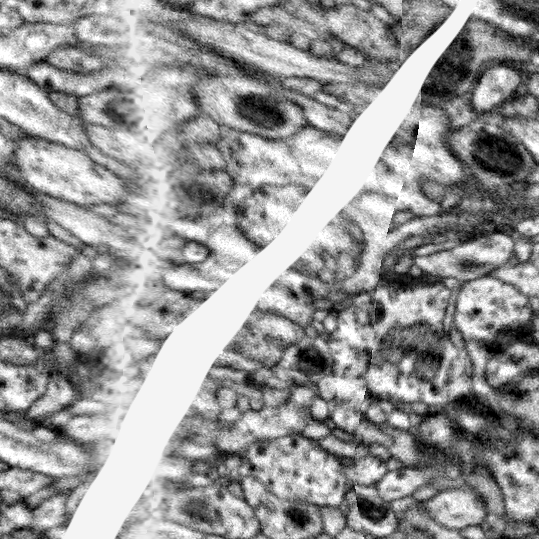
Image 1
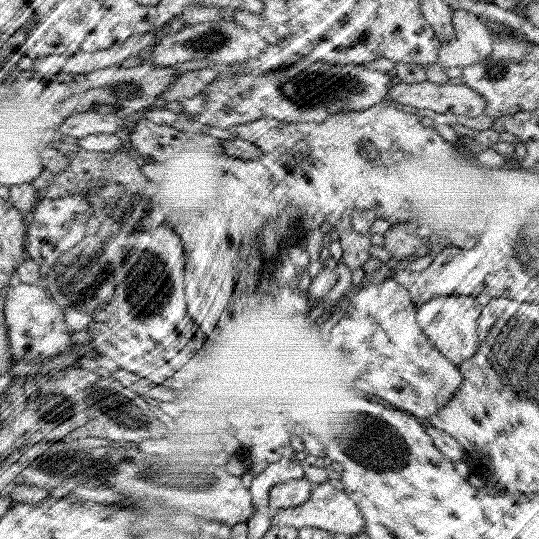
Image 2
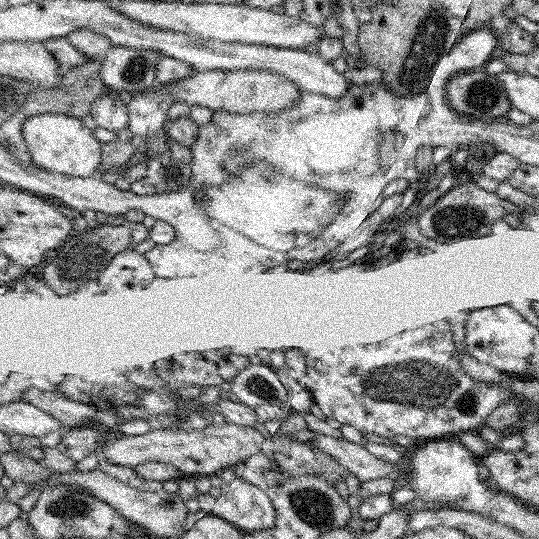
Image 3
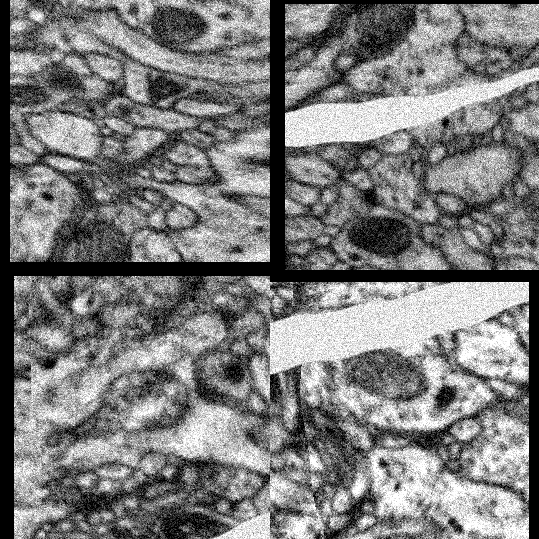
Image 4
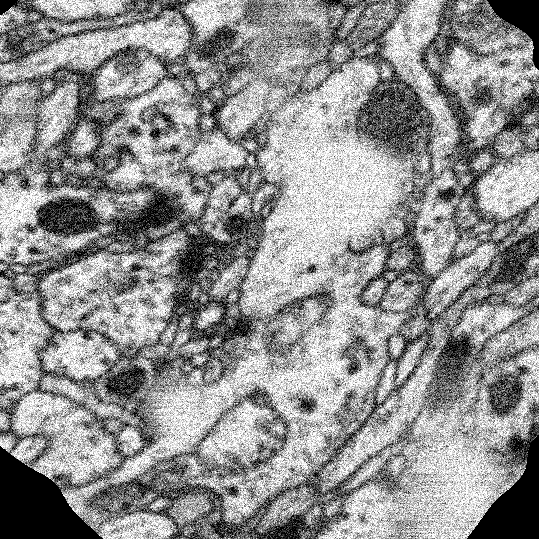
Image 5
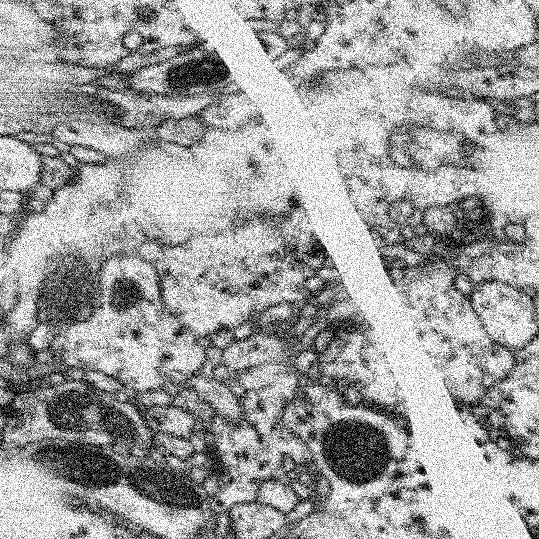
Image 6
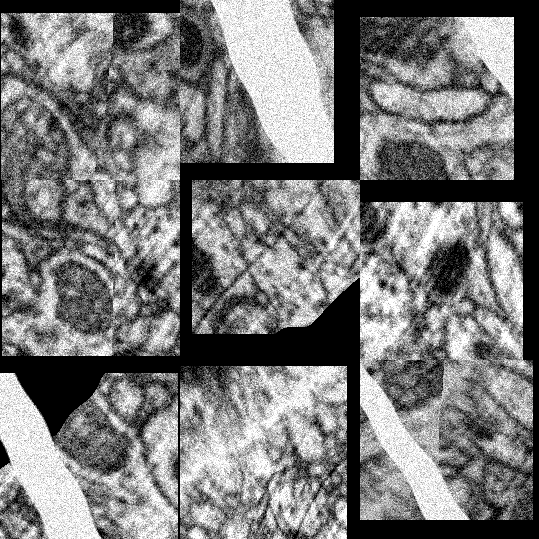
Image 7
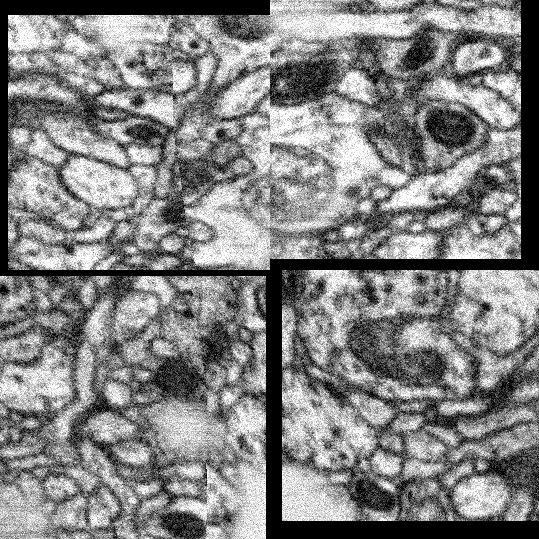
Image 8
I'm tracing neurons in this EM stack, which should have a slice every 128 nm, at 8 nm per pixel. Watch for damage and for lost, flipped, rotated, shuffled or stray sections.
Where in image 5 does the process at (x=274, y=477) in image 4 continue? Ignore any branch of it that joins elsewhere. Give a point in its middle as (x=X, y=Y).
(x=213, y=150)

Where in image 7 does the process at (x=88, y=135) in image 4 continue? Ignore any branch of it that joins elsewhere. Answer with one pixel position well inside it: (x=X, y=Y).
(x=512, y=390)

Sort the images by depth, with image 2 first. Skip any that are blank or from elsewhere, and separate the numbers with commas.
2, 6, 5, 4, 3, 1, 8, 7

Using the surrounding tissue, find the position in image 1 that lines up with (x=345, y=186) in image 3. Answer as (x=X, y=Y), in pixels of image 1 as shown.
(x=364, y=214)

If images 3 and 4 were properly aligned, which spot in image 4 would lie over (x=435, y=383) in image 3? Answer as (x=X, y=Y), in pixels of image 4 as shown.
(x=416, y=381)

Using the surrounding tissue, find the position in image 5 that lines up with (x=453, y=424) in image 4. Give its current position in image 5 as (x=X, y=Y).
(x=33, y=290)

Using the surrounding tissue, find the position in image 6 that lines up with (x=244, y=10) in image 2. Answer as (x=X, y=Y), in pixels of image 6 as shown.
(x=274, y=19)

